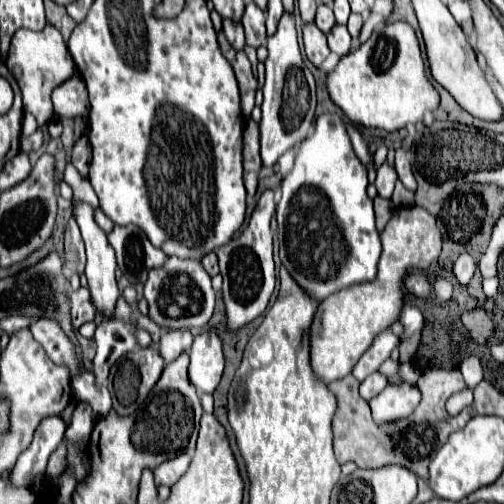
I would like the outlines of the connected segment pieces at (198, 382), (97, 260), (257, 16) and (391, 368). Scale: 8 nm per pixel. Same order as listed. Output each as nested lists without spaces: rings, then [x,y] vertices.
[[[209,331],[193,339],[189,351],[189,379],[201,393],[213,393],[221,381],[225,359],[221,339]]]
[[[79,203],[79,205],[73,207],[73,215],[79,223],[79,229],[81,229],[81,235],[83,235],[83,241],[85,241],[85,251],[87,251],[85,275],[87,275],[87,281],[89,281],[91,303],[103,315],[103,319],[109,319],[109,317],[113,317],[117,299],[121,295],[121,291],[117,287],[117,279],[115,279],[115,253],[113,253],[113,247],[109,245],[105,233],[93,221],[93,207],[89,207],[87,203]]]
[[[251,1],[247,7],[245,7],[245,13],[243,13],[243,19],[241,19],[243,27],[245,27],[245,39],[247,39],[247,45],[251,47],[261,47],[265,45],[265,13]]]
[[[387,359],[387,361],[381,365],[381,369],[379,369],[379,371],[381,371],[383,375],[387,375],[391,383],[399,383],[401,379],[397,377],[397,367],[399,367],[399,363],[395,363],[393,359]]]

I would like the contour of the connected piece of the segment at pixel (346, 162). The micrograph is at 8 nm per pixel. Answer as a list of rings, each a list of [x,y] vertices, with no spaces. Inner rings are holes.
[[[319,115],[313,135],[301,143],[295,165],[281,183],[281,199],[277,201],[277,237],[281,243],[281,263],[309,295],[325,299],[339,289],[371,281],[375,277],[381,255],[381,241],[375,229],[373,201],[367,194],[371,199],[378,195],[374,184],[367,187],[367,169],[359,157],[355,157],[351,139],[347,137],[345,119],[341,115]]]

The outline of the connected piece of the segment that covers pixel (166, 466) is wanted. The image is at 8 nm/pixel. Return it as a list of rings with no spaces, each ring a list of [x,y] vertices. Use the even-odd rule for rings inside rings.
[[[179,455],[179,457],[171,459],[171,461],[161,463],[161,465],[153,471],[155,485],[157,485],[157,487],[159,487],[159,485],[167,485],[167,487],[171,487],[173,483],[177,483],[177,479],[187,471],[189,461],[191,461],[189,455]]]

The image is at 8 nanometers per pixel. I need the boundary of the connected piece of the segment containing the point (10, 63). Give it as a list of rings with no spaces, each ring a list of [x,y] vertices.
[[[45,27],[43,31],[25,31],[19,29],[11,41],[9,55],[5,59],[7,69],[13,73],[21,91],[23,91],[23,107],[29,111],[39,127],[49,123],[53,119],[53,105],[51,105],[51,91],[63,83],[67,77],[75,75],[75,63],[73,57],[61,37],[61,33],[55,27]]]

